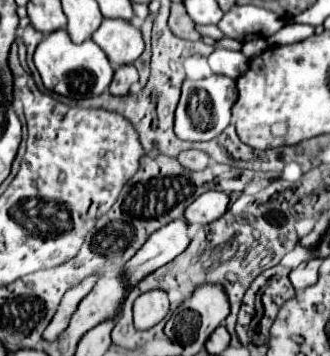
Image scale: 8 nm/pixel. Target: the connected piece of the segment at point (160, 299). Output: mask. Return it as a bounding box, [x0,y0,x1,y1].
[134,290,170,330]

